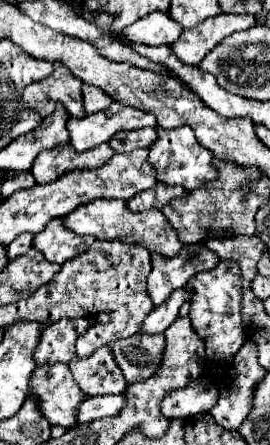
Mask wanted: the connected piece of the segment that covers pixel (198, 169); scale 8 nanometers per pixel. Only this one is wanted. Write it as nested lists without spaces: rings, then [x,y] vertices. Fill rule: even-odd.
[[[180,126],[180,128],[172,128],[172,130],[156,128],[156,132],[158,132],[158,140],[148,150],[150,150],[150,164],[156,170],[158,182],[182,186],[186,190],[194,190],[194,188],[200,188],[202,184],[214,180],[214,176],[218,172],[212,166],[214,154],[208,148],[198,144],[190,126]]]

